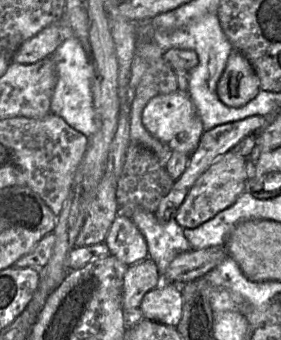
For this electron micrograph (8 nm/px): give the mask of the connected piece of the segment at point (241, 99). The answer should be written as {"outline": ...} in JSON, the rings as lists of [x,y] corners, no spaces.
{"outline":[[[232,49],[225,69],[217,83],[217,95],[228,107],[239,108],[260,91],[260,81],[245,56]]]}

